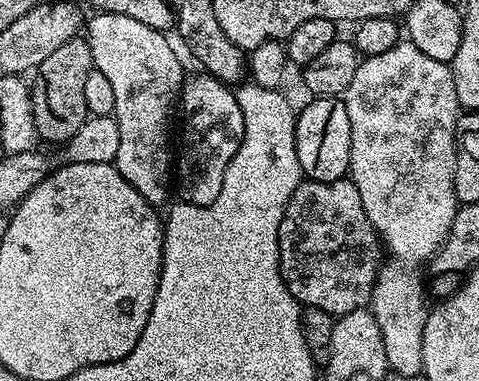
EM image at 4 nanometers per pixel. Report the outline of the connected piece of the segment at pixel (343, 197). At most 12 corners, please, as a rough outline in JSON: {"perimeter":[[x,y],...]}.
{"perimeter":[[308,178],[281,277],[333,317],[366,307],[383,245],[352,179]]}

